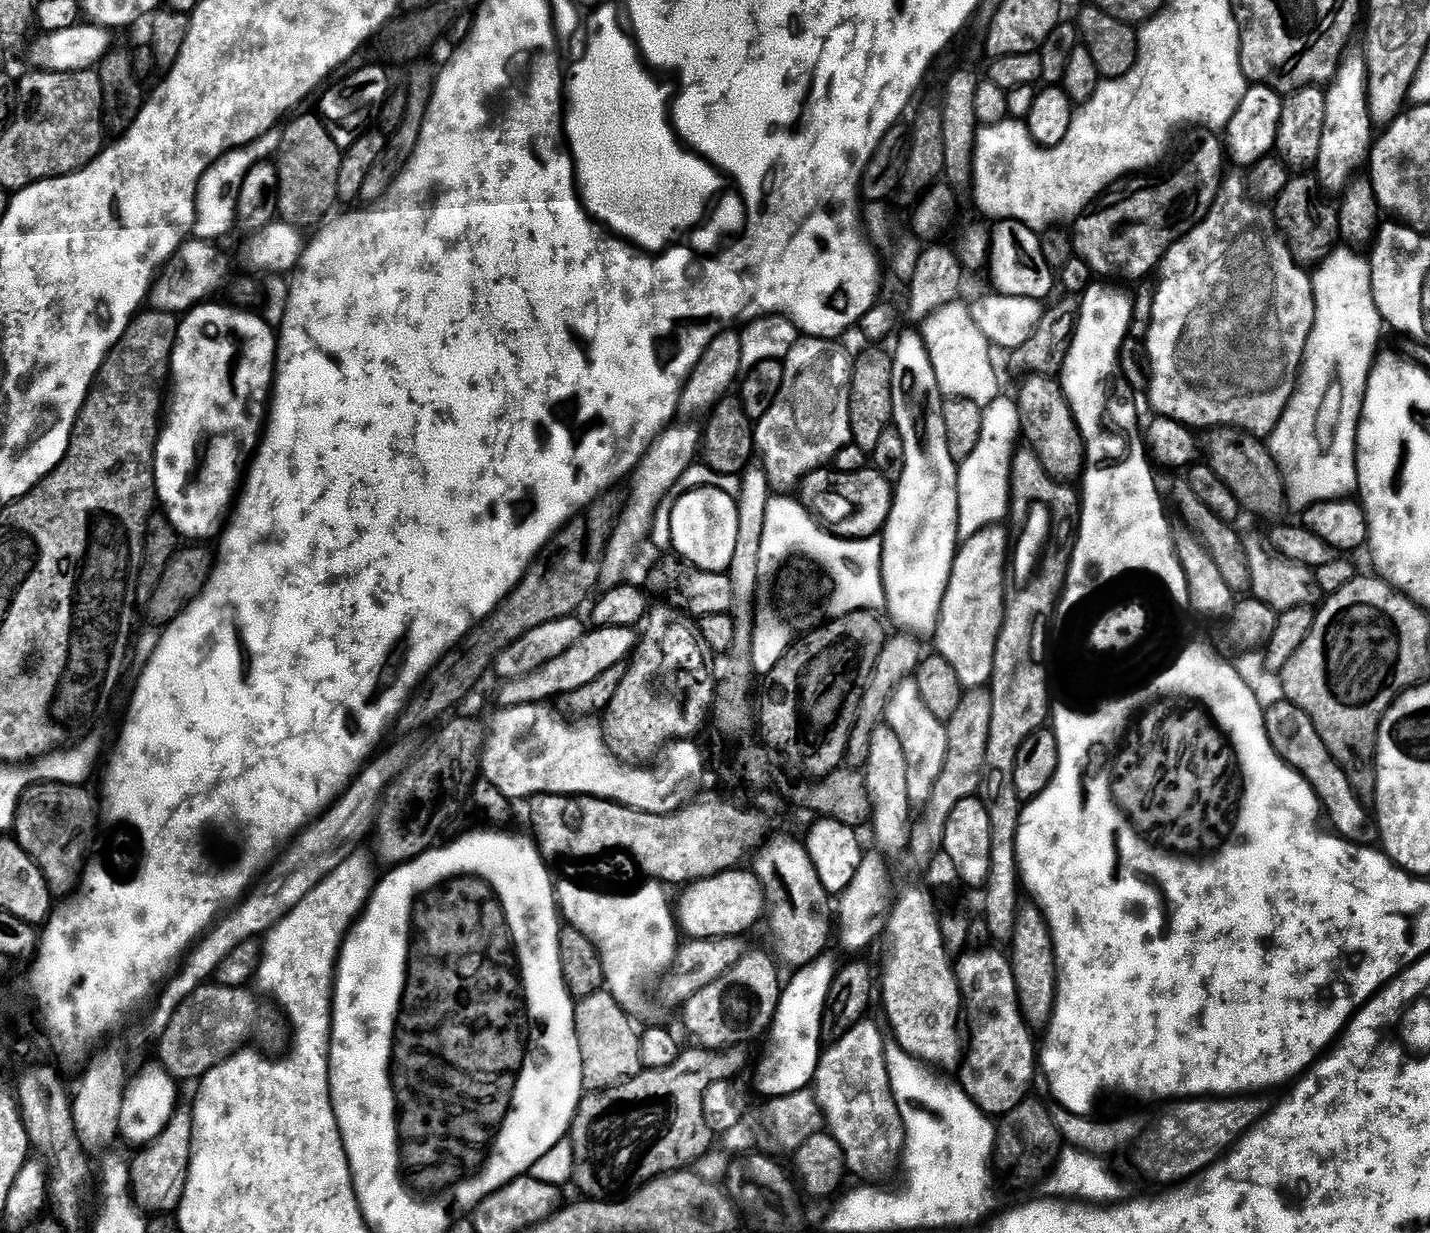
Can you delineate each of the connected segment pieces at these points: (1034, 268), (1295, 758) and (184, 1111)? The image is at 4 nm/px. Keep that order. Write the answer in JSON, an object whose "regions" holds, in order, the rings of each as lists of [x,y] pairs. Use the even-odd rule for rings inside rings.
{"regions":[[[[1002,220],[995,227],[990,232],[990,272],[992,268],[995,291],[1006,296],[1044,302],[1052,292],[1052,284],[1054,288],[1054,268],[1044,257],[1041,237],[1033,228],[1019,224],[1017,220]]],[[[1283,703],[1267,705],[1264,725],[1268,731],[1268,740],[1275,746],[1277,754],[1295,768],[1316,791],[1323,811],[1326,816],[1328,812],[1329,818],[1332,819],[1331,827],[1345,838],[1355,837],[1358,834],[1358,824],[1367,825],[1370,820],[1369,813],[1367,816],[1360,805],[1363,804],[1361,797],[1352,791],[1347,774],[1340,769],[1340,763],[1332,757],[1330,750],[1326,750],[1326,742],[1322,742],[1309,716],[1297,704]]],[[[186,1102],[181,1108],[179,1105],[150,1147],[137,1152],[140,1153],[136,1156],[136,1165],[134,1162],[130,1168],[130,1192],[135,1203],[144,1210],[164,1208],[171,1200],[173,1203],[188,1175],[188,1160],[192,1157],[192,1104]]]]}

